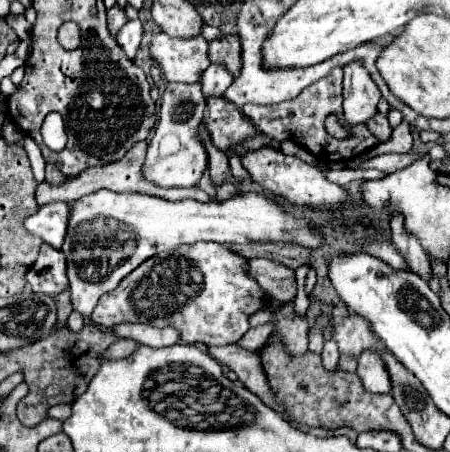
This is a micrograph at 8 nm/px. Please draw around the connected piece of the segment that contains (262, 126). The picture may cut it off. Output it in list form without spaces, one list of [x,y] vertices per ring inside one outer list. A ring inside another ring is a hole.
[[[336,67],[332,69],[324,79],[316,81],[312,87],[306,87],[300,97],[292,99],[292,101],[284,101],[278,105],[244,105],[244,115],[268,137],[276,139],[276,141],[284,141],[284,139],[292,139],[298,145],[306,147],[312,155],[316,155],[318,159],[326,161],[326,163],[336,163],[336,161],[350,161],[354,157],[360,157],[362,153],[366,153],[368,149],[376,147],[380,141],[366,129],[366,125],[346,125],[348,131],[352,133],[350,139],[338,141],[334,137],[330,137],[324,129],[324,119],[334,113],[340,123],[344,125],[344,113],[342,113],[342,69]]]

